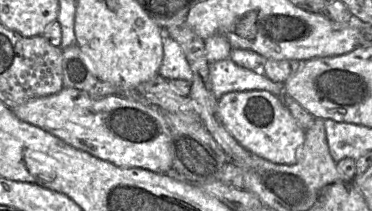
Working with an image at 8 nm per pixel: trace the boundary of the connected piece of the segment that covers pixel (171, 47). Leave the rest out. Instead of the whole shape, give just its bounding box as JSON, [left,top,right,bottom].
[159,35,193,82]

